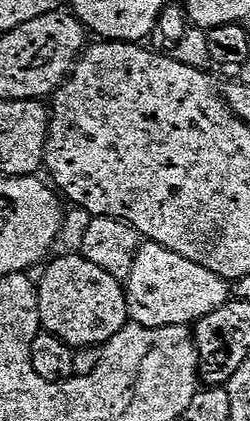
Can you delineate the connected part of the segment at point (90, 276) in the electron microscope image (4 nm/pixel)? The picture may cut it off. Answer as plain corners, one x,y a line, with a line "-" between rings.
65,253
60,256
45,271
41,283
37,287
37,300
39,301
39,313
41,314
42,328
48,334
59,337
64,343
74,349
82,347
96,347
109,342
115,333
119,333
130,322
129,306
125,300
126,288
122,280
103,273
91,261
87,261
80,253

